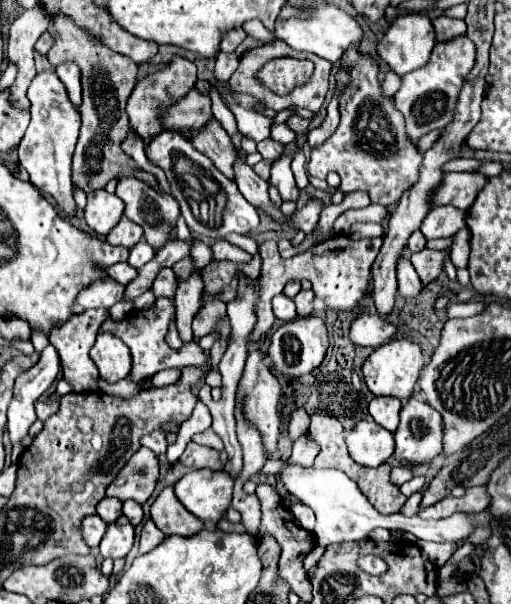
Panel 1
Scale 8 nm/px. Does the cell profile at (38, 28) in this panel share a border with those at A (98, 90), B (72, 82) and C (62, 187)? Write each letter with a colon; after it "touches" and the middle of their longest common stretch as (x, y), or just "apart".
A: touches (49, 22)
B: apart
C: touches (26, 91)

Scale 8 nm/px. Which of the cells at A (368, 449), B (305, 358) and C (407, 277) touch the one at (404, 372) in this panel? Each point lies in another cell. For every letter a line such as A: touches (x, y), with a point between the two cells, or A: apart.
A: apart
B: apart
C: apart

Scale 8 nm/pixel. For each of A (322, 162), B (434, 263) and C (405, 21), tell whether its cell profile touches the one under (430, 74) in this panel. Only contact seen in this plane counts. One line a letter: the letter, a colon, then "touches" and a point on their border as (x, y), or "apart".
A: touches (403, 120)
B: apart
C: touches (423, 65)

